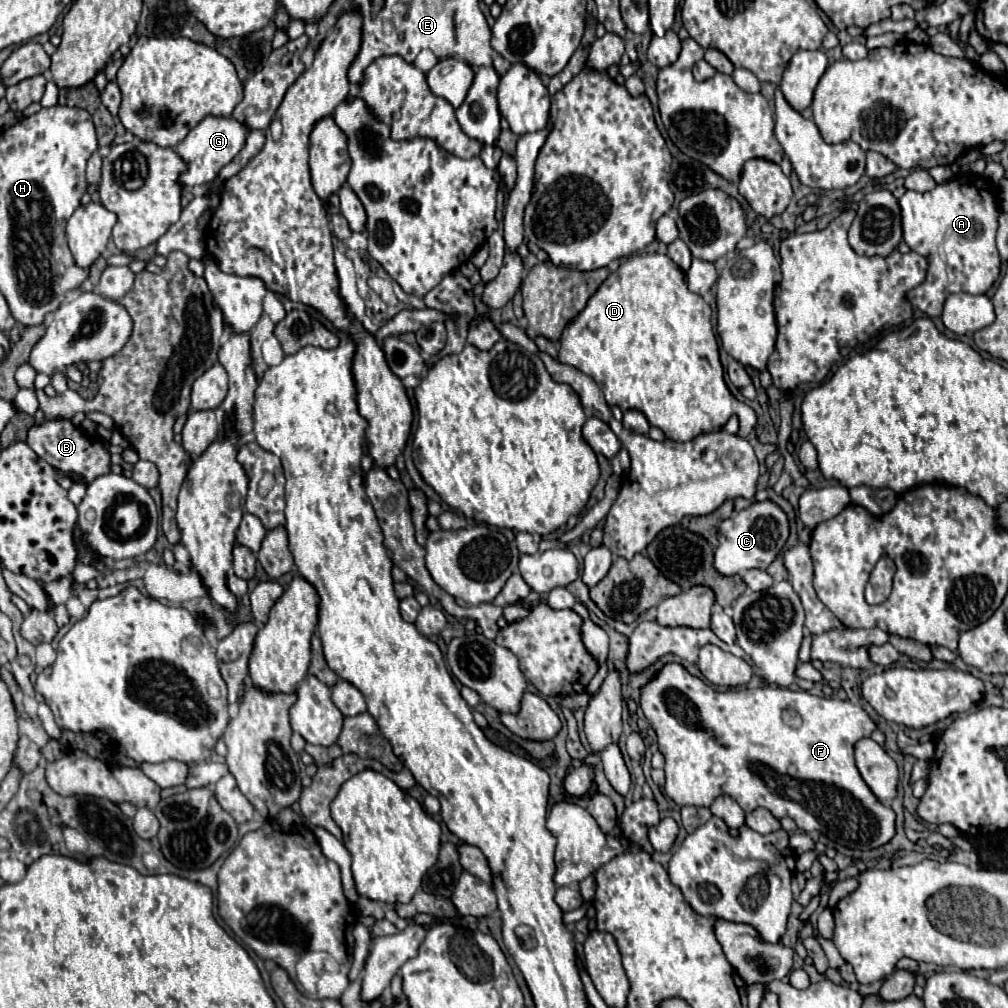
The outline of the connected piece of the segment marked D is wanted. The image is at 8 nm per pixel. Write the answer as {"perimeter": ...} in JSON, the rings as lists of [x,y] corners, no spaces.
{"perimeter":[[[635,254],[631,256],[629,260],[625,260],[615,272],[609,274],[609,278],[597,288],[597,292],[589,298],[585,310],[563,330],[563,336],[561,336],[561,350],[559,350],[559,362],[561,364],[569,364],[577,370],[581,370],[583,374],[591,376],[597,386],[603,390],[605,394],[605,400],[609,406],[619,406],[621,410],[639,410],[645,414],[645,418],[649,420],[651,426],[657,426],[665,432],[665,438],[669,440],[675,440],[675,442],[689,442],[693,440],[695,436],[699,434],[705,434],[705,432],[713,432],[717,430],[721,424],[725,424],[731,416],[737,416],[739,418],[739,434],[743,438],[747,438],[747,434],[752,432],[757,422],[757,414],[751,406],[747,406],[745,402],[737,400],[727,384],[725,384],[725,378],[723,378],[723,366],[721,366],[721,360],[719,360],[719,346],[717,346],[717,338],[713,334],[712,309],[709,308],[709,304],[699,296],[699,294],[693,294],[687,286],[685,286],[685,274],[683,270],[667,256],[667,254]]]}

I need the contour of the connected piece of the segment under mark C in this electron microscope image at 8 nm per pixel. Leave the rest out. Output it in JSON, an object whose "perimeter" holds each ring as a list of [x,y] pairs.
{"perimeter":[[[769,500],[767,502],[753,502],[747,510],[733,514],[731,518],[727,518],[719,524],[719,532],[717,532],[719,546],[715,550],[715,568],[721,576],[733,576],[733,574],[739,574],[739,572],[751,570],[751,568],[767,568],[775,560],[779,550],[785,546],[787,536],[789,536],[789,524],[787,524],[787,516],[783,514],[783,510]]]}

